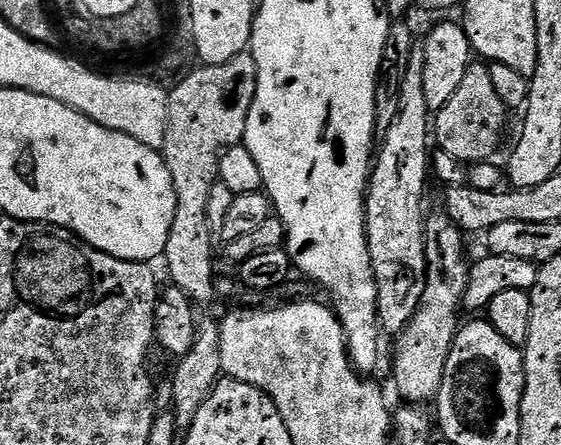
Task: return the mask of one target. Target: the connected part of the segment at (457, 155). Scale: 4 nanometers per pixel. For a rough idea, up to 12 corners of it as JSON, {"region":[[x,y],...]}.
{"region":[[488,65],[468,66],[435,110],[435,144],[465,163],[492,161],[510,110]]}

